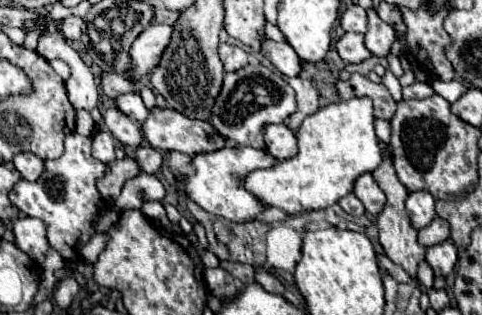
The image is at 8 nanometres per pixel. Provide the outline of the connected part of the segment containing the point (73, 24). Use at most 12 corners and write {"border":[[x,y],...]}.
{"border":[[69,16],[61,24],[67,40],[79,40],[83,18]]}

